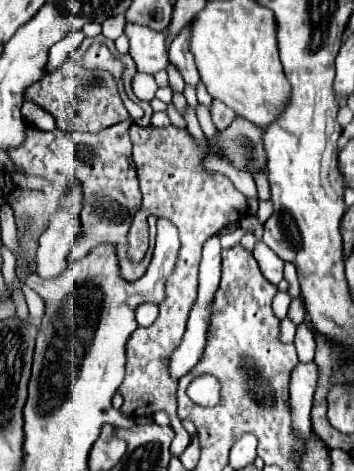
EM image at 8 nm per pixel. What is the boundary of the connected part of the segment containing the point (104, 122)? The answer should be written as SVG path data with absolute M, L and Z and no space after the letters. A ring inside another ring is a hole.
M98 35L94 39L84 39L82 45L72 53L76 55L76 59L68 61L66 63L66 69L64 71L54 71L54 73L48 73L40 83L34 83L28 87L26 91L26 99L32 99L34 103L38 103L42 109L46 109L48 113L54 115L56 119L56 127L62 129L62 131L90 131L90 133L96 133L100 129L106 129L110 125L116 125L120 121L130 121L130 115L120 99L120 93L118 93L118 85L114 81L114 77L108 73L108 71L100 71L100 69L92 69L88 71L82 63L82 57L88 49L88 45L92 43L104 43L108 45L112 51L116 51L114 47L114 41L106 39L104 35ZM62 81L64 81L64 87L66 91L62 91Z

